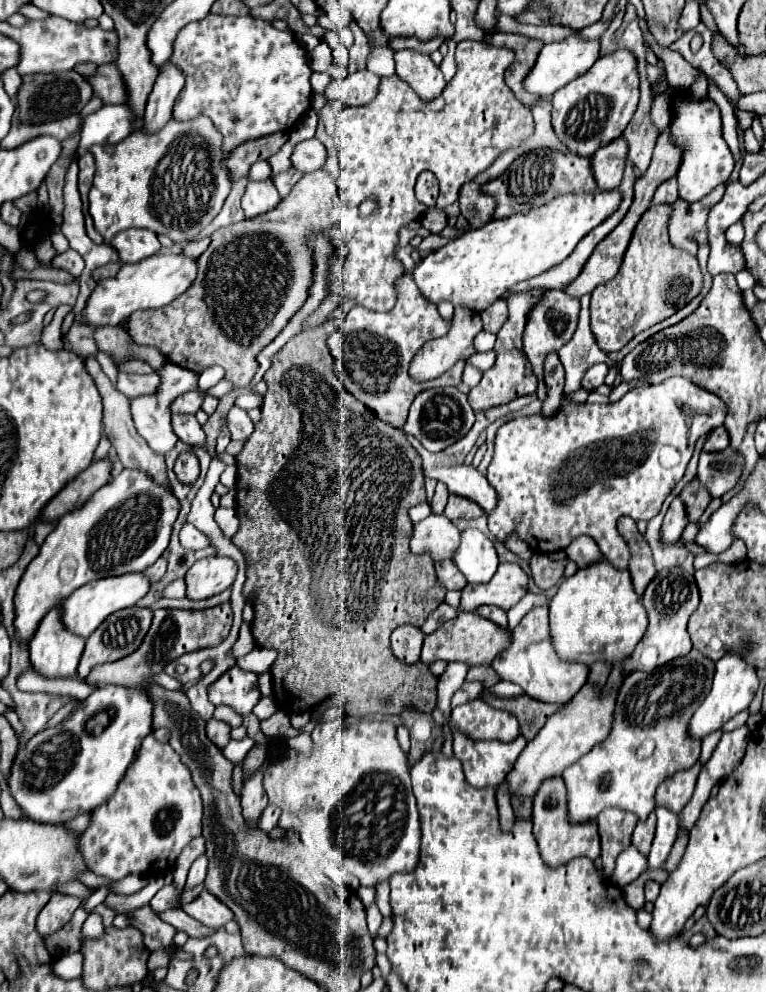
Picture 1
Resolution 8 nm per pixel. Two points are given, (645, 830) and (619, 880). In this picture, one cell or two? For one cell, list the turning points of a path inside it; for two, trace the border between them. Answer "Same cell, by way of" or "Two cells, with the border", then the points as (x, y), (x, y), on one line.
Two cells, with the border (632, 844), (639, 851), (641, 851), (641, 853), (644, 853), (646, 856), (648, 856)

